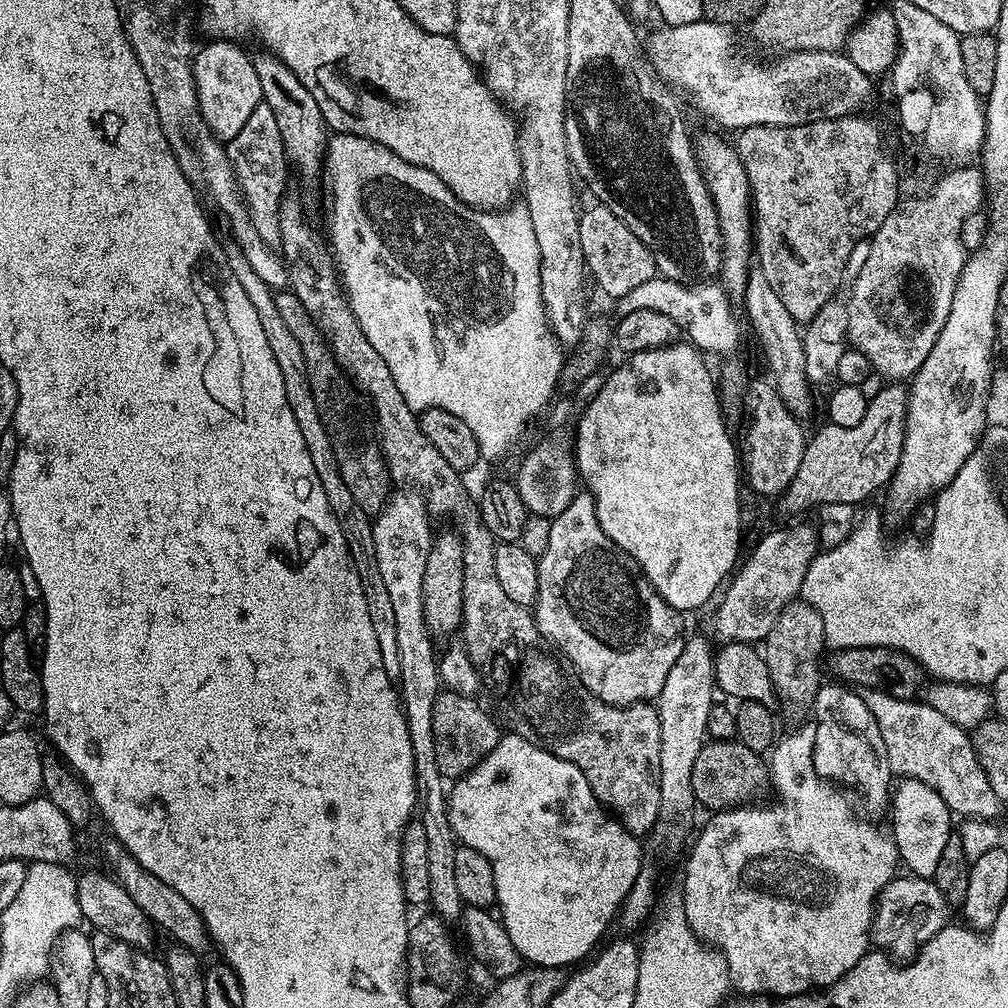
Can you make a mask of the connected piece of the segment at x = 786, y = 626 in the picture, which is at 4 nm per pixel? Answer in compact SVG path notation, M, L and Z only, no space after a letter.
M805 602L787 604L778 622L774 622L774 630L770 630L762 642L762 655L781 701L784 699L792 704L811 705L822 687L820 664L822 668L824 650L826 652L822 614Z

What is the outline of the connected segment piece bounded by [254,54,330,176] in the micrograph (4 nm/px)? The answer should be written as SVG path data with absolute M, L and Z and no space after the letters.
M275 54L257 55L254 59L254 70L258 70L258 80L262 82L263 103L274 110L276 134L280 138L282 152L292 159L291 167L304 176L321 175L326 164L326 145L330 139L322 118L322 110L318 110L318 102L314 102L314 94L302 86L298 74L286 62L282 62Z

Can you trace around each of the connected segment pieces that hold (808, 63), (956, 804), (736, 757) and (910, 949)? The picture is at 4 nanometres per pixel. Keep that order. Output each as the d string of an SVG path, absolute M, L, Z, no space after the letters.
M703 18L690 25L678 25L676 27L661 27L661 32L656 32L652 37L646 40L646 56L653 68L656 69L656 75L661 76L664 83L673 89L679 90L681 93L689 92L692 100L705 112L708 116L713 116L718 123L724 128L733 128L739 130L749 128L750 126L770 126L771 128L793 128L794 126L802 126L803 124L813 124L819 120L837 120L843 116L851 116L859 113L863 104L868 104L872 100L872 84L873 77L866 75L862 70L858 70L858 66L854 66L854 62L850 62L847 54L835 52L789 52L781 55L777 64L768 64L765 68L755 68L752 64L743 64L738 57L732 53L732 36L727 27L717 24L711 18Z
M879 690L865 691L863 697L874 722L878 722L878 730L882 730L893 777L926 782L957 817L989 822L997 819L995 816L1002 811L1000 799L990 786L990 778L986 778L973 737L965 729L938 714L927 702L916 704L915 699L900 700Z
M737 739L712 740L705 743L704 748L698 754L698 762L694 762L694 774L692 785L697 801L701 805L712 808L711 810L731 810L747 805L763 788L767 789L770 784L770 768L765 757L761 753L750 750L750 746L742 746Z
M911 874L901 875L891 880L876 899L876 914L872 918L870 933L871 943L897 961L907 961L915 957L920 947L930 942L930 938L934 938L943 928L948 927L948 911L948 899L938 890L935 882Z

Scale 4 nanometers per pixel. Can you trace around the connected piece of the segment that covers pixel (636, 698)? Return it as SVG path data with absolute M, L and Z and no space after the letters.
M578 494L552 520L550 546L538 558L538 586L534 619L539 635L568 655L576 667L575 675L588 691L604 704L617 706L652 702L659 697L666 676L684 649L686 631L681 613L659 596L640 565L609 538L596 517L596 501L591 495Z

